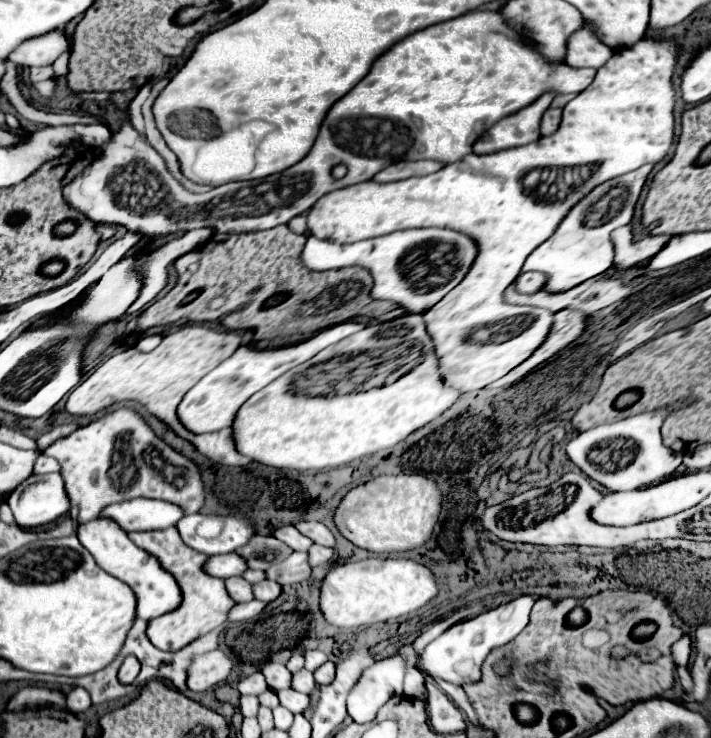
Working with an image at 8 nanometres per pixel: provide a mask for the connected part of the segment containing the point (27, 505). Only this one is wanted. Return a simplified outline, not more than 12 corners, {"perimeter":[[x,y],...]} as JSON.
{"perimeter":[[60,474],[30,476],[12,492],[20,528],[68,514]]}

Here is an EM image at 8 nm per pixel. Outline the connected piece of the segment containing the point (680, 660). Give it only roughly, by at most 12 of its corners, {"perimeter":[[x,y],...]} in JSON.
{"perimeter":[[690,634],[672,646],[676,668],[688,664],[692,652]]}

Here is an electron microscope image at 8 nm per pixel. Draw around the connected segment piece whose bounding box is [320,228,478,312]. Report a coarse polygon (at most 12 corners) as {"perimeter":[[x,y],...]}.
{"perimeter":[[448,228],[342,244],[334,270],[364,266],[370,296],[432,308],[478,254]]}

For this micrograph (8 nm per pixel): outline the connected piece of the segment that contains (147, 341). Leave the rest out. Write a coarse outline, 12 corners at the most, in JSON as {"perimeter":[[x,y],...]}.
{"perimeter":[[142,336],[136,350],[150,352],[160,344],[160,336]]}

